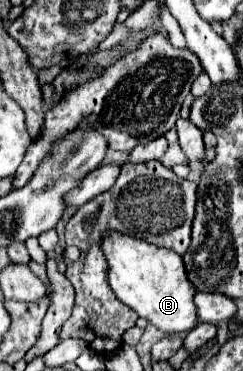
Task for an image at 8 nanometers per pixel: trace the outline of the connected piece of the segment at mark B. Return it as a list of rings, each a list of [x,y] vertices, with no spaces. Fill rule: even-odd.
[[[107,232],[101,246],[109,262],[109,286],[123,304],[165,334],[187,334],[197,326],[199,318],[193,302],[197,290],[191,286],[182,257],[177,252],[151,246],[119,232]]]

